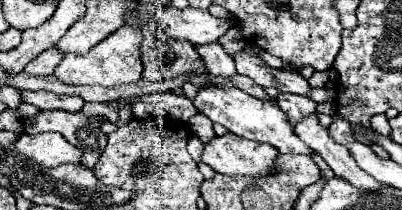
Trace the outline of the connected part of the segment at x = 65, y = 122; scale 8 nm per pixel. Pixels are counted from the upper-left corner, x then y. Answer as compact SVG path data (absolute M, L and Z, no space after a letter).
M63 110L39 112L33 118L23 120L23 130L29 134L59 132L69 144L81 148L81 166L93 170L105 144L107 136L99 130L97 122L87 122L83 114L71 114Z

